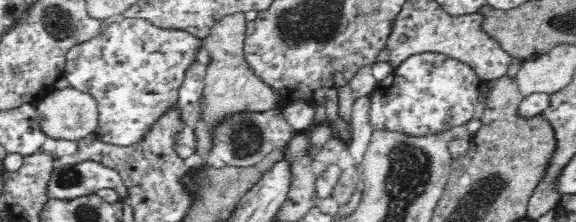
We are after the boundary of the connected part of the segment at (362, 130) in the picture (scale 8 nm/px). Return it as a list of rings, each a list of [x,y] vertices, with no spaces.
[[[370,93],[367,96],[360,96],[352,104],[353,140],[348,146],[349,152],[355,160],[355,166],[360,168],[363,154],[366,152],[371,132],[370,123]]]

